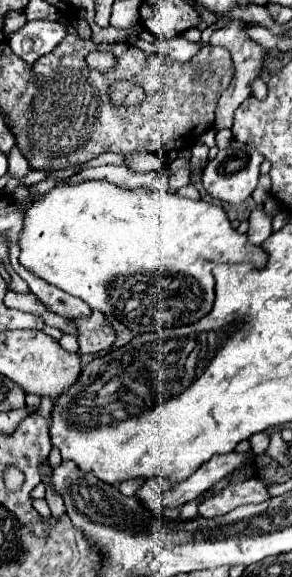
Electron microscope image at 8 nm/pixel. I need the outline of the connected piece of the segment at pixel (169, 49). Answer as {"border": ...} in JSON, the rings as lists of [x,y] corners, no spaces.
{"border":[[[132,34],[128,38],[128,42],[148,52],[148,54],[162,54],[162,56],[168,56],[168,58],[178,60],[178,62],[190,60],[201,49],[200,42],[188,42],[184,36],[176,36],[176,38],[170,38],[170,40],[156,38],[156,42],[153,44]]]}

